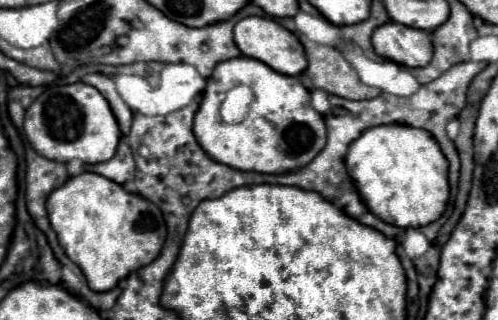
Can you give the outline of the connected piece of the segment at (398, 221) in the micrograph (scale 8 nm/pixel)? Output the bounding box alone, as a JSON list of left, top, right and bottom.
[346,125,448,227]

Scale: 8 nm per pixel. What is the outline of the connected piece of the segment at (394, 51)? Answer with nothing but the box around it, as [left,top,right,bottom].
[372,23,432,67]

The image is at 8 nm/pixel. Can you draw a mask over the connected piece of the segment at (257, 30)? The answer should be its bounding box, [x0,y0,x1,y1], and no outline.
[234,17,308,75]

